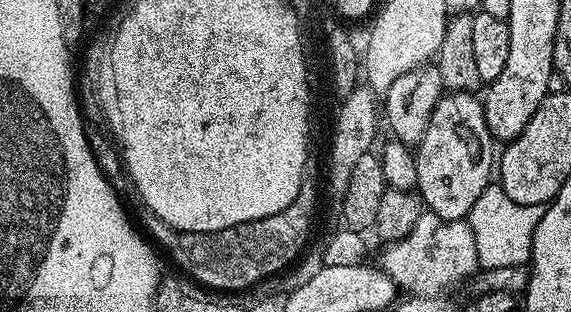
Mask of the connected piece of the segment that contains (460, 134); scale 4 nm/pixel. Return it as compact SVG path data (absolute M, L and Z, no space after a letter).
M448 92L430 116L430 128L415 147L418 164L416 190L431 213L447 222L467 219L474 202L494 178L494 139L486 128L481 99L472 92Z

